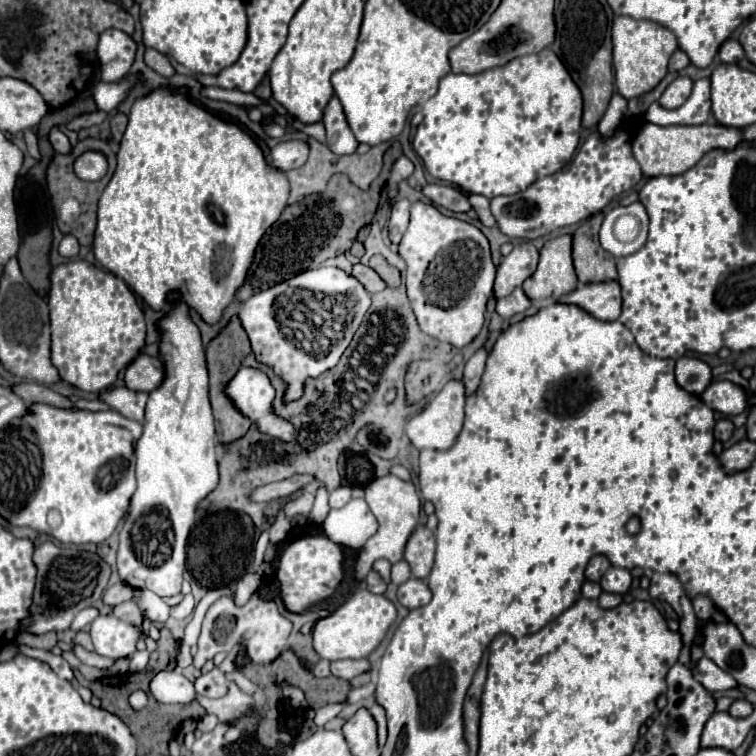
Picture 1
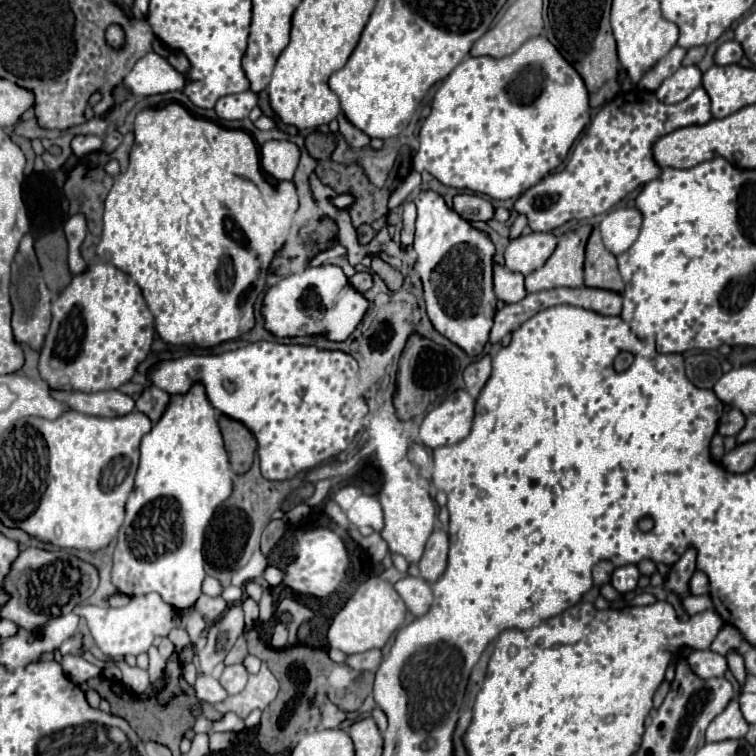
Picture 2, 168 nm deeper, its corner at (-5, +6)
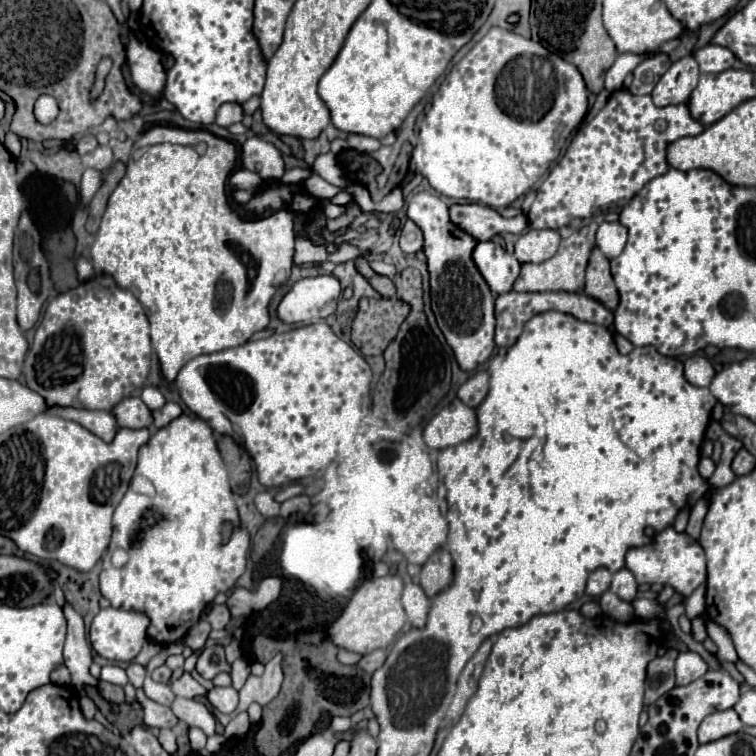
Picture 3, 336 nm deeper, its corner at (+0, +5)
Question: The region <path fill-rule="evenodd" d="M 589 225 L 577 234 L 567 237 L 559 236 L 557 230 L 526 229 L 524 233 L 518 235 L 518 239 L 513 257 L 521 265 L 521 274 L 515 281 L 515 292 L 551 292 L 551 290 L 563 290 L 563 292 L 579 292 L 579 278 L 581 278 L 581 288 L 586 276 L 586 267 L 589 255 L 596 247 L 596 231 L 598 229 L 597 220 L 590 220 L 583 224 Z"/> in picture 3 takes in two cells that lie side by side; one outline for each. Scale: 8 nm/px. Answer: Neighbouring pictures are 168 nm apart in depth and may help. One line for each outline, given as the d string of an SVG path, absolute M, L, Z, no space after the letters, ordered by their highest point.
M590 220L583 225L589 226L577 230L577 234L573 234L573 236L569 236L569 238L567 235L563 236L557 252L552 258L549 258L549 260L545 260L545 262L540 262L539 264L522 264L521 274L519 274L515 285L513 285L515 292L551 292L551 290L579 292L579 278L581 278L581 288L583 288L588 258L593 248L596 247L598 222L597 220Z
M526 229L524 233L518 235L518 239L513 257L519 264L534 263L539 264L549 260L557 252L560 241L562 240L557 230Z

